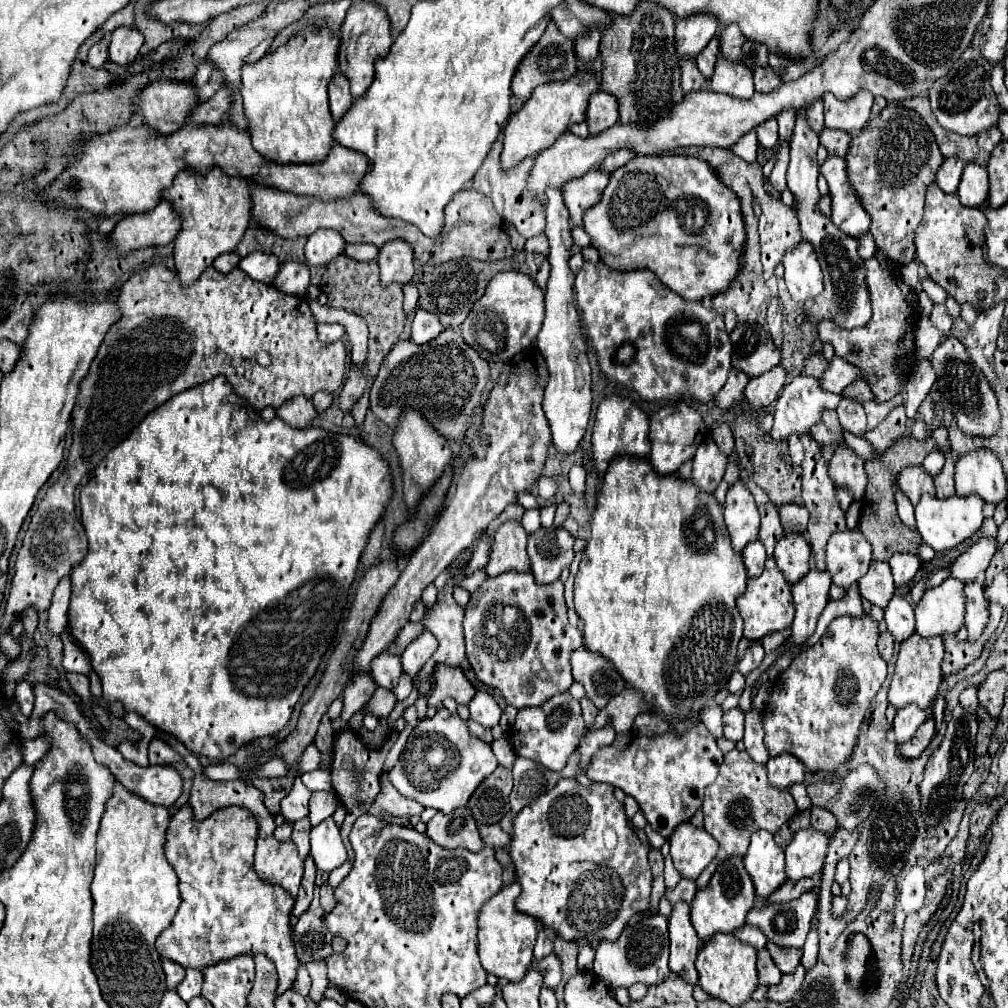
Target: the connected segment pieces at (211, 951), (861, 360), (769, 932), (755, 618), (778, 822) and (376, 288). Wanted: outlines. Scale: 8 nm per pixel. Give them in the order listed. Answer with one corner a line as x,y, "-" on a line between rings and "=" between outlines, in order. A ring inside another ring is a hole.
182,806
166,830
164,852
180,882
180,910
170,928
156,942
162,958
182,968
204,970
242,954
264,954
278,970
278,996
296,980
300,962
292,940
290,913
294,898
284,890
266,886
254,872
258,824
244,808
216,810
204,822
192,820
192,810
=
876,258
866,260
866,282
870,286
874,310
870,324
862,330
838,330
838,326
818,326
818,334
822,342
830,342
834,346
836,356
844,358
850,364
856,364
868,374
868,384
872,386
876,400
890,400
902,388
898,376
894,374
894,360
896,356
910,354
914,350
912,318
916,316
918,300
912,288
908,288
900,278
892,276
888,270
884,270
=
806,892
782,906
758,904
746,918
748,926
758,928
770,942
782,948
802,948
816,914
816,894
=
774,558
766,560
766,568
758,578
748,580
746,592
738,598
738,612
744,620
744,636
748,640
760,640
770,632
780,632
790,626
794,616
794,604
790,602
790,584
786,582
782,570
776,566
=
732,750
724,756
724,764
716,782
706,790
704,798
704,828
728,856
744,856
750,846
750,836
758,830
776,834
786,822
796,816
796,804
788,790
774,790
766,778
766,766
756,764
748,752
=
340,254
326,266
326,272
320,282
320,290
328,296
328,308
342,308
346,312
358,314
366,320
370,336
368,336
368,356
364,366
350,366
348,378
344,382
342,394
340,394
340,408
344,412
350,412
350,408
356,404
356,400
370,388
370,384
376,380
378,370
390,348
398,342
402,328
404,328
404,314
402,314
402,288
390,286
390,290
382,290
380,278
378,278
378,264
372,262
358,262
346,254

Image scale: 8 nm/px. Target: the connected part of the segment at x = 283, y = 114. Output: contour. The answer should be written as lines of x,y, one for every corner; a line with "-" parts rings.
324,22
310,24
306,30
296,32
286,44
278,46
274,52
266,54
254,64
246,64
242,70
242,86
240,94
244,98
244,114
248,120
248,132
252,138
252,146
266,160
276,164
312,164
322,162
330,148
334,146
334,120
328,110
328,82
336,74
336,54
338,54
338,38
330,34

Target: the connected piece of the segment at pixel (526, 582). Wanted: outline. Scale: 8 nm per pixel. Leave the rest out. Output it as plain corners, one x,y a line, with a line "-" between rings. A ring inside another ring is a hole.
506,572
498,578
488,578
472,592
466,606
464,636
466,658
478,680
502,692
514,708
542,706
552,696
568,692
574,682
570,654
584,646
582,632
568,622
562,582
538,586
530,572
-
534,660
540,662
538,672
532,670

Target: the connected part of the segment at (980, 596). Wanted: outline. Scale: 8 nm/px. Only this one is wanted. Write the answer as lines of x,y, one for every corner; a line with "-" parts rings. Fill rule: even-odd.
970,582
966,584
966,630
968,630
968,640
974,642
980,638
988,624
988,600
984,598
984,586
980,582

